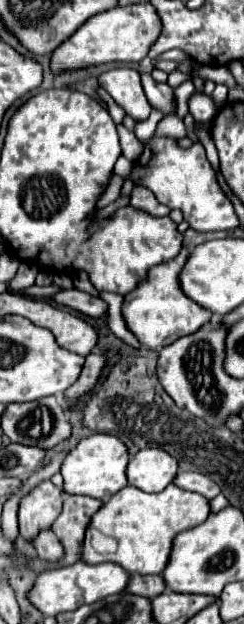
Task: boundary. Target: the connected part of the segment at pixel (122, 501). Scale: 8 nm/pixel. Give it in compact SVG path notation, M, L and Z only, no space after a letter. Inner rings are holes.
M175 483L167 485L161 493L145 493L137 487L127 485L121 491L117 491L109 501L105 501L105 505L93 515L91 525L88 525L85 532L83 561L113 561L131 575L161 574L169 561L173 539L181 531L203 523L209 517L209 513L211 507L207 497L201 497L193 491L185 491ZM93 531L101 531L101 539L92 539Z

